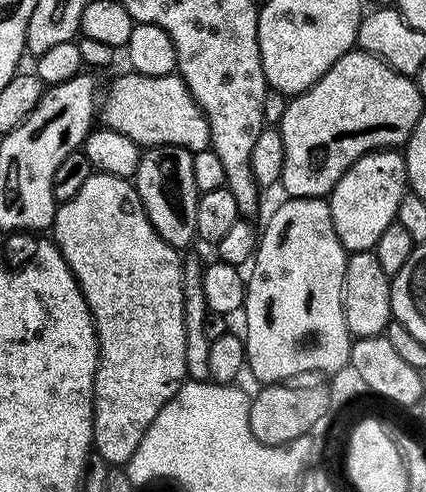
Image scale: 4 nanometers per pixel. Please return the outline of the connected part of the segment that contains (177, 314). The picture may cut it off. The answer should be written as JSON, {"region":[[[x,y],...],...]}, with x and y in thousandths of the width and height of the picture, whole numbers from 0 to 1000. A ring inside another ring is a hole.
{"region":[[[223,350],[207,358],[207,368],[188,380],[188,390],[169,398],[169,407],[143,413],[127,435],[122,484],[138,512],[150,520],[164,551],[174,555],[174,567],[183,571],[183,583],[192,587],[197,610],[207,618],[211,638],[221,644],[221,665],[230,685],[230,746],[225,748],[225,772],[221,774],[221,904],[218,921],[232,923],[261,951],[293,949],[310,935],[310,919],[329,911],[329,894],[338,894],[338,878],[366,854],[376,829],[404,813],[404,805],[420,793],[427,778],[439,774],[434,744],[434,671],[432,671],[432,591],[425,583],[427,535],[420,510],[406,508],[357,463],[347,439],[338,431],[338,415],[329,415],[329,398],[319,390],[312,368],[293,362],[275,362],[261,354],[232,354]]]}

